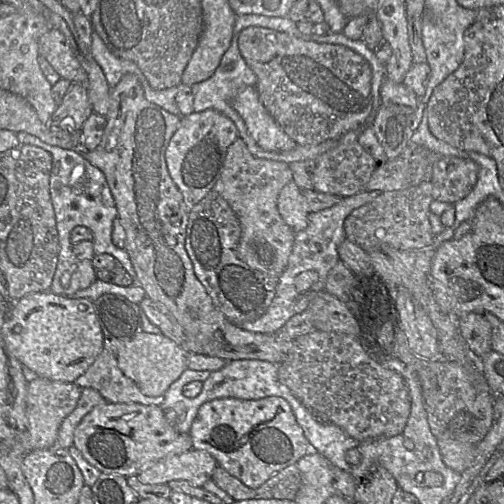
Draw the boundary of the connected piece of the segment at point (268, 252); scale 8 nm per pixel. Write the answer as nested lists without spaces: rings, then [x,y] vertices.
[[[238,138],[227,151],[223,171],[215,186],[215,192],[228,203],[240,222],[240,258],[251,268],[265,273],[270,278],[280,278],[286,270],[295,241],[296,234],[284,222],[277,207],[279,193],[285,185],[292,182],[292,177],[290,164],[258,158],[250,152],[245,141]]]

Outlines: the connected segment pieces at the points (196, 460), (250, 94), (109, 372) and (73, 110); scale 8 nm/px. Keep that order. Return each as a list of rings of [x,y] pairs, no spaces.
[[[191,449],[171,455],[142,469],[138,479],[144,484],[165,484],[172,480],[185,480],[200,487],[211,479],[218,466],[215,458],[204,450]]]
[[[253,87],[243,88],[231,102],[243,119],[248,135],[265,151],[289,151],[296,143],[284,132],[261,103]]]
[[[103,350],[94,363],[74,383],[97,390],[108,403],[160,405],[163,395],[144,395],[138,385],[119,368],[116,355]]]
[[[73,84],[46,125],[49,128],[80,131],[92,114],[93,110],[85,85]]]

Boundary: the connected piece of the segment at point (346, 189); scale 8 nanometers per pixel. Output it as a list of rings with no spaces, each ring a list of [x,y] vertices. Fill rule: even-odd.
[[[358,142],[341,144],[320,155],[313,171],[313,189],[319,193],[340,198],[353,197],[362,191],[379,163]]]

